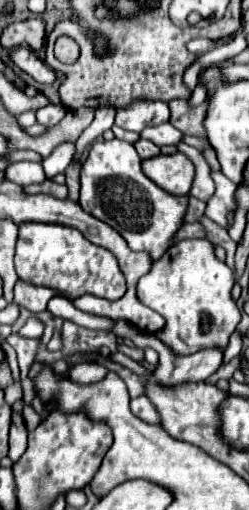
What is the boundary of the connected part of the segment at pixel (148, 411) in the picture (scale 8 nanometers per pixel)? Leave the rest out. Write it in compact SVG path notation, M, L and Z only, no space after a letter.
M147 396L133 398L133 400L131 400L131 412L133 412L137 418L141 418L143 422L147 422L147 424L161 426L161 416L157 414L155 406L149 402Z

